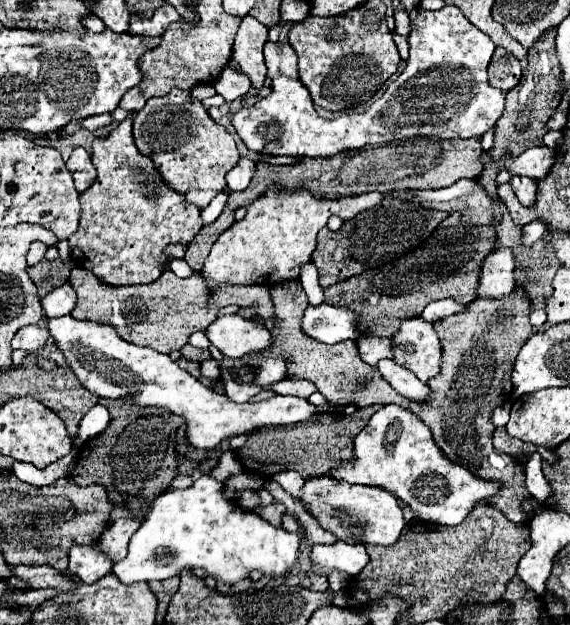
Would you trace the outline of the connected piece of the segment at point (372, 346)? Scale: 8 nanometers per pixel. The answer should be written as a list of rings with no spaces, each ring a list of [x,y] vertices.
[[[364,337],[358,343],[358,351],[364,363],[376,367],[376,363],[380,359],[392,359],[392,351],[390,351],[390,339],[370,339]]]

